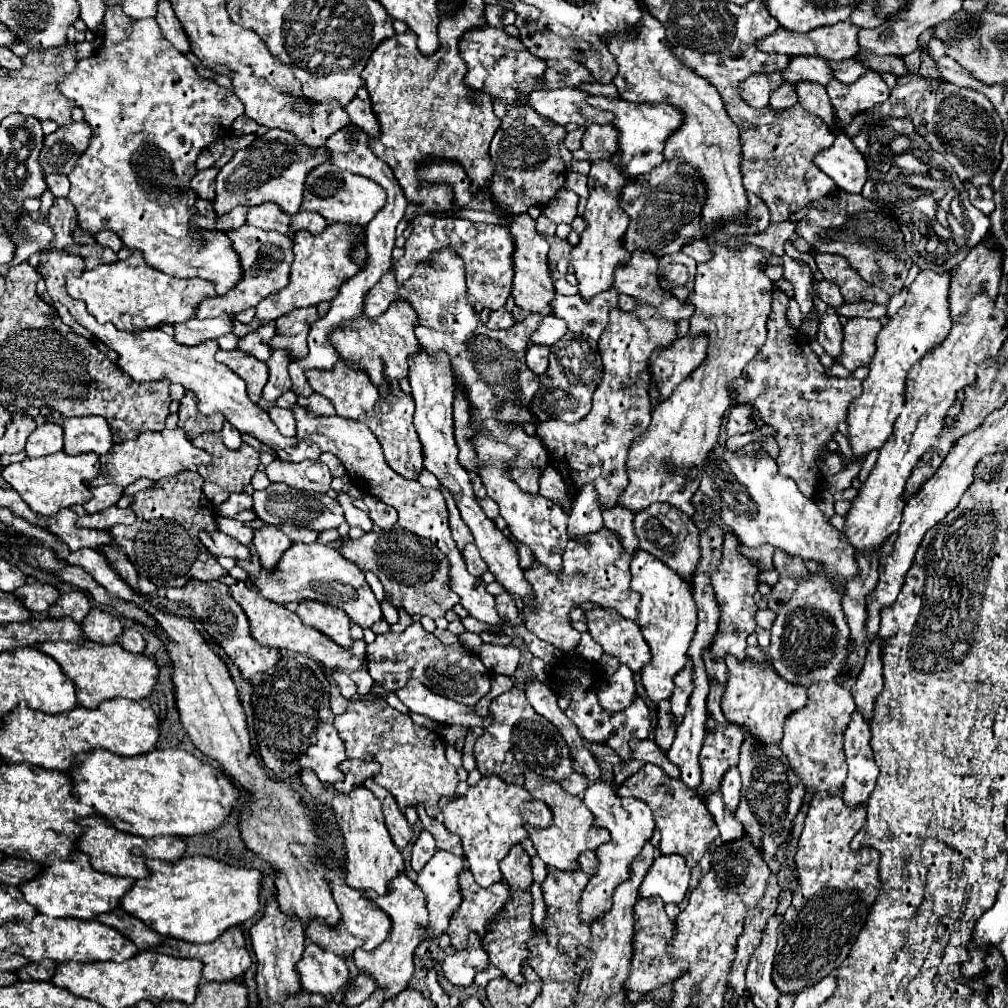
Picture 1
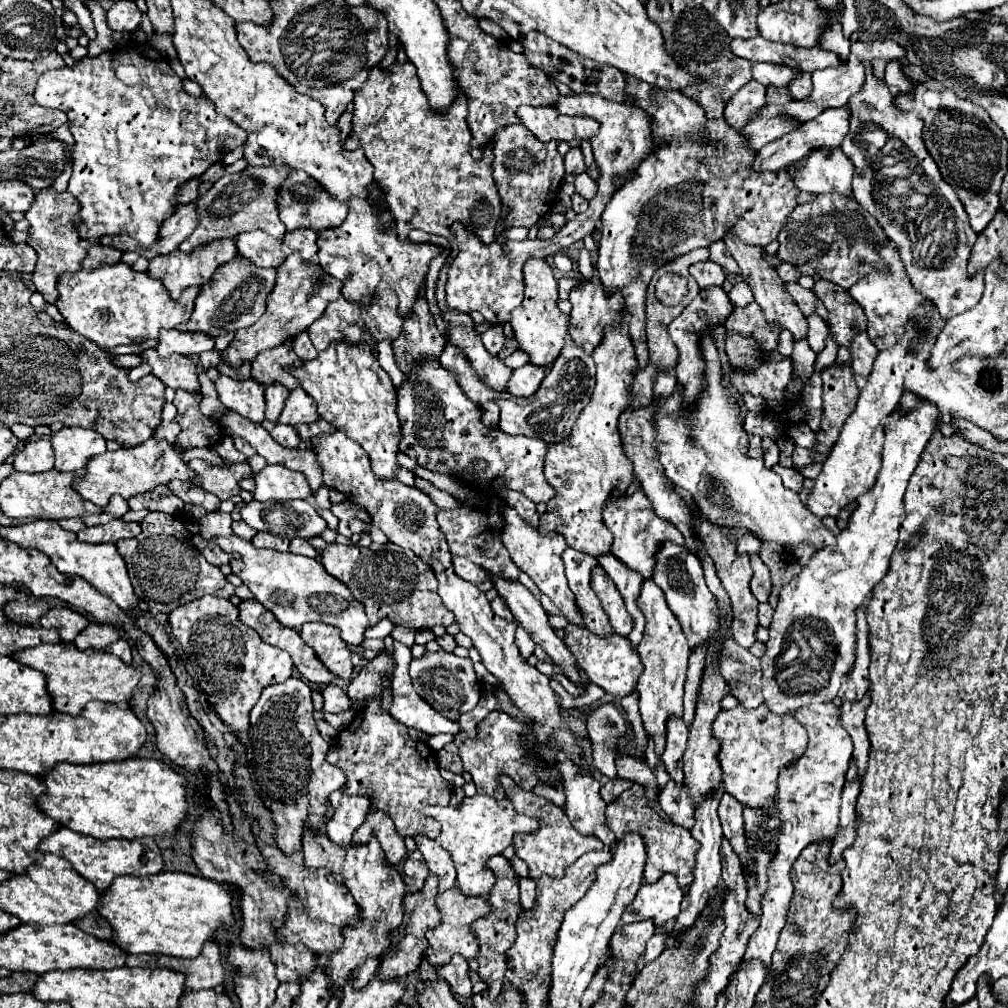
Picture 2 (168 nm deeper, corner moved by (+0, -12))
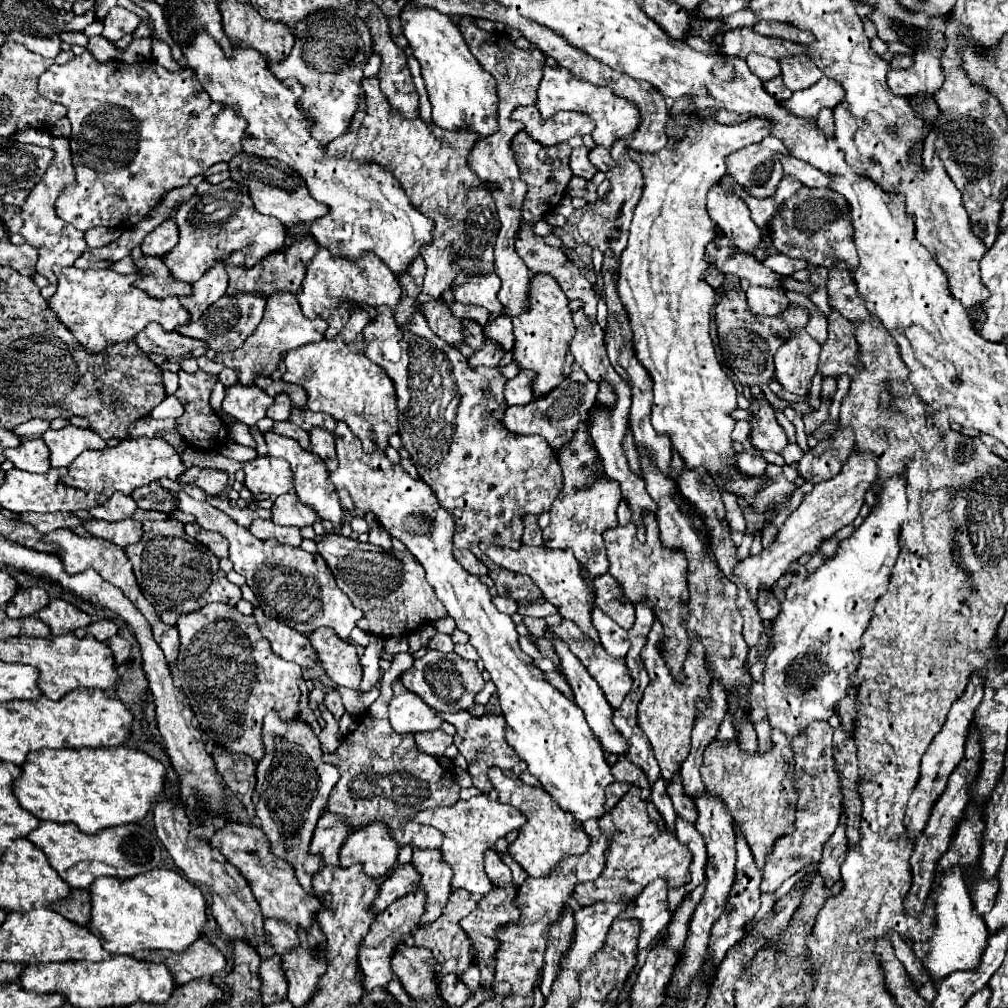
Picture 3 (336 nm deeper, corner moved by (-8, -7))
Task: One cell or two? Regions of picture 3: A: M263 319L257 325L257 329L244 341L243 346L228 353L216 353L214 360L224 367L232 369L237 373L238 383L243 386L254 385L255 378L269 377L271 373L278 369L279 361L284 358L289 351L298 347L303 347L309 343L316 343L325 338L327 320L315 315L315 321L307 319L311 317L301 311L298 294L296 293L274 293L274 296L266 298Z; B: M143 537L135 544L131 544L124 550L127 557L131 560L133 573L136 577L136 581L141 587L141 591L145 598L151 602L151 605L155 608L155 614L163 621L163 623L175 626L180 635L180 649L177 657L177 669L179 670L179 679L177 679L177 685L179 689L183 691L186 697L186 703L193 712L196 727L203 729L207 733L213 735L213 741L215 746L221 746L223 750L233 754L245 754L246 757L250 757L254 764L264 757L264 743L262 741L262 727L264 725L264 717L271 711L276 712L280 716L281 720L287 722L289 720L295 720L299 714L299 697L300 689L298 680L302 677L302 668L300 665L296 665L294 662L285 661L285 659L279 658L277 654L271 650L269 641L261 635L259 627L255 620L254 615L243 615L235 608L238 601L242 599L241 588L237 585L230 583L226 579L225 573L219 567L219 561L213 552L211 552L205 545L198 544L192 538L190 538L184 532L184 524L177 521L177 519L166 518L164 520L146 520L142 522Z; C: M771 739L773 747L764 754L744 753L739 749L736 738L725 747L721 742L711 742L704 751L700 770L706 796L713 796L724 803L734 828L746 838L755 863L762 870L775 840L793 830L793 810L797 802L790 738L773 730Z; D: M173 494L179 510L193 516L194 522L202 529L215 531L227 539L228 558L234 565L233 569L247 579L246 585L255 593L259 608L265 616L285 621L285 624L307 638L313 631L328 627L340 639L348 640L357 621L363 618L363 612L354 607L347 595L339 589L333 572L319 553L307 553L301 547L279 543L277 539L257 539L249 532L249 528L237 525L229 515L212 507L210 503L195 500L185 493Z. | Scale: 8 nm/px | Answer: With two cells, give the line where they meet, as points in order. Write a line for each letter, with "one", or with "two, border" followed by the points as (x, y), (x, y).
A: one
B: two, border (234, 607), (229, 604), (213, 601), (196, 610), (181, 614), (175, 620), (174, 625)
C: one
D: one

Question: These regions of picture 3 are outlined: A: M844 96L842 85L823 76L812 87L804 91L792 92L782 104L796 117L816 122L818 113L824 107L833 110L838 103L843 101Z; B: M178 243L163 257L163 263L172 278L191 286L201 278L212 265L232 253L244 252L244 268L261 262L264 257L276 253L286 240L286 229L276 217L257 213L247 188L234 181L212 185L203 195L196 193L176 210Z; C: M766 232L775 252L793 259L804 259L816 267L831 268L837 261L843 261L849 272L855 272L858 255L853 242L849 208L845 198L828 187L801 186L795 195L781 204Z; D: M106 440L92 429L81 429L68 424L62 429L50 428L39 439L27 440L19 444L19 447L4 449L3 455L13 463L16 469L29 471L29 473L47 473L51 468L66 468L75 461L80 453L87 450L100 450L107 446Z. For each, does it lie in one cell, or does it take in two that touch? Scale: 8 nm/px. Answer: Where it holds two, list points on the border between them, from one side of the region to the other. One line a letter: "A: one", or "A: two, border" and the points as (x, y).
A: one
B: one
C: one
D: two, border (40, 437), (48, 449), (48, 463), (51, 467)

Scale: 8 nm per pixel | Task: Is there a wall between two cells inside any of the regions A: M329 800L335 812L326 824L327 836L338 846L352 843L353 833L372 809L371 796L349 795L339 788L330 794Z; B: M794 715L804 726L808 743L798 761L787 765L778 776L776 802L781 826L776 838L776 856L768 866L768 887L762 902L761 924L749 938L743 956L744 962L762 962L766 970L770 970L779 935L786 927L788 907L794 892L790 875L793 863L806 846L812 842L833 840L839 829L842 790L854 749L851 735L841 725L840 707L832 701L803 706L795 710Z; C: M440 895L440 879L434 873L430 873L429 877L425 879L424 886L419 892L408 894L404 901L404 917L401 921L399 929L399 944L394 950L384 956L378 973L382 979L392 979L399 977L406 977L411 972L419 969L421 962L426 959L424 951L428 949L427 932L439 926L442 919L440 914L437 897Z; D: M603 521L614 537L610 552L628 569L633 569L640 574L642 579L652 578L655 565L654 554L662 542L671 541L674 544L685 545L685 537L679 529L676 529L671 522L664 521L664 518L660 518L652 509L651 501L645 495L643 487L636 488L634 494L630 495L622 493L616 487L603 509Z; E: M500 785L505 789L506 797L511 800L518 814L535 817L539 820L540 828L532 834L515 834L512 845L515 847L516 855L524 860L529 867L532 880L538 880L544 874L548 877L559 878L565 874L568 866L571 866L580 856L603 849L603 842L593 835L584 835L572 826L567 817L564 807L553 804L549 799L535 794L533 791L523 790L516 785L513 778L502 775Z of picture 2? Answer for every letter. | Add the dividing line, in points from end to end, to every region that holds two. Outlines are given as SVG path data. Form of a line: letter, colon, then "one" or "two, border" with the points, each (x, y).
A: one
B: one
C: one
D: one
E: one

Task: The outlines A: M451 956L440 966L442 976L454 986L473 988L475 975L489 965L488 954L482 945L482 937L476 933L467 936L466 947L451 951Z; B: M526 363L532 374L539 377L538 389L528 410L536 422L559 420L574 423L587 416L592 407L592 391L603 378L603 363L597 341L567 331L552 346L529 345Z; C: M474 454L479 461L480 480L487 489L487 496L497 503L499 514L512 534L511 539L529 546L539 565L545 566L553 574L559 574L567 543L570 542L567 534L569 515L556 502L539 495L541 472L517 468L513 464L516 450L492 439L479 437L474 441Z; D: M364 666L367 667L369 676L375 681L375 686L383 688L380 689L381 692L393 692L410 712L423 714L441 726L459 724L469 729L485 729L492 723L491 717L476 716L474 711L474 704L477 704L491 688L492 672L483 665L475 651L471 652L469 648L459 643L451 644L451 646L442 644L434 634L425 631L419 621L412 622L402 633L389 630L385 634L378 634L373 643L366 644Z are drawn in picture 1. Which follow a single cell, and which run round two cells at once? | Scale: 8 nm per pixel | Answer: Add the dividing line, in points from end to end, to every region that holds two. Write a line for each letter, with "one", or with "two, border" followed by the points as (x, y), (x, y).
A: one
B: two, border (550, 347), (546, 369), (541, 375), (537, 376)
C: two, border (512, 464), (507, 469), (507, 476), (524, 492), (537, 493)
D: two, border (393, 692), (401, 687), (410, 677), (414, 677), (428, 689), (473, 707)

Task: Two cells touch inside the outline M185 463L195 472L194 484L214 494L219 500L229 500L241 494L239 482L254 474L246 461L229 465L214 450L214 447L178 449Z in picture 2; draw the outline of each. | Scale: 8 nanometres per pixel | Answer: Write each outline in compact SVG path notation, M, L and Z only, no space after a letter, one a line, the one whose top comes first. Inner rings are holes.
M214 447L195 448L185 451L178 449L178 452L181 453L181 457L185 463L189 463L190 460L193 459L206 460L207 462L215 465L223 463L223 459L219 457L219 454L217 454L217 452L214 450Z
M193 459L188 465L196 475L194 484L201 486L206 492L214 494L221 501L241 494L242 489L239 482L254 474L246 461L232 465L227 463L215 465L206 460Z

